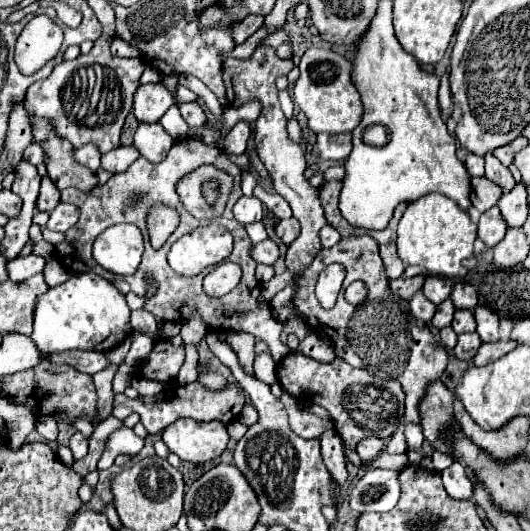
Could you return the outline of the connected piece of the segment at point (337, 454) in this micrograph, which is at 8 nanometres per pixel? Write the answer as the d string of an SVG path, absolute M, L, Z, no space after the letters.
M326 431L320 437L322 443L322 461L326 465L326 469L330 471L332 477L336 477L338 483L346 481L346 459L344 459L344 451L342 451L342 441L336 435L336 431Z

